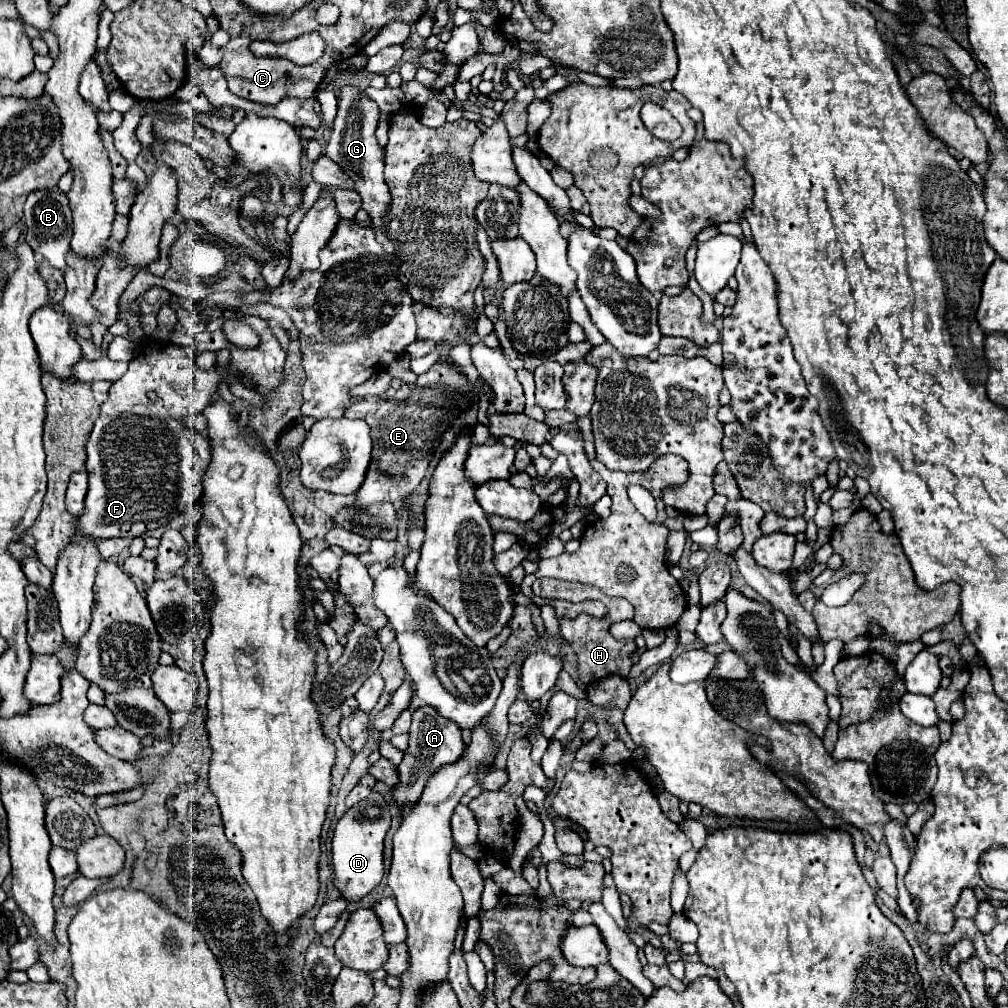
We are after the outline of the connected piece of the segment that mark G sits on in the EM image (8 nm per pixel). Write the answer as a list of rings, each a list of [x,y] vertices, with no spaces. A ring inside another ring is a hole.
[[[343,86],[341,98],[339,98],[339,110],[337,118],[333,122],[331,140],[327,144],[325,154],[333,158],[345,174],[349,174],[357,182],[357,192],[361,194],[361,208],[369,214],[373,230],[377,234],[389,236],[389,230],[385,230],[385,214],[389,214],[389,186],[385,186],[385,150],[379,146],[375,138],[379,122],[379,108],[369,96],[355,86]]]

